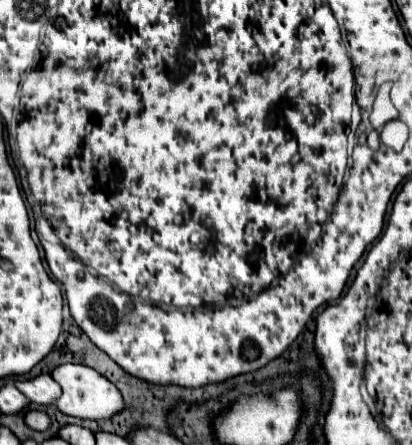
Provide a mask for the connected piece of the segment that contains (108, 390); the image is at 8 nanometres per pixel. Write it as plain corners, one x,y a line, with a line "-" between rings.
66,363
56,367
52,371
52,377
62,387
62,397
56,401
56,407
70,417
100,421
100,419
110,419
116,413
122,413
124,409
124,399
120,397
120,391
116,389
116,385
112,385
104,375
96,373
92,367

